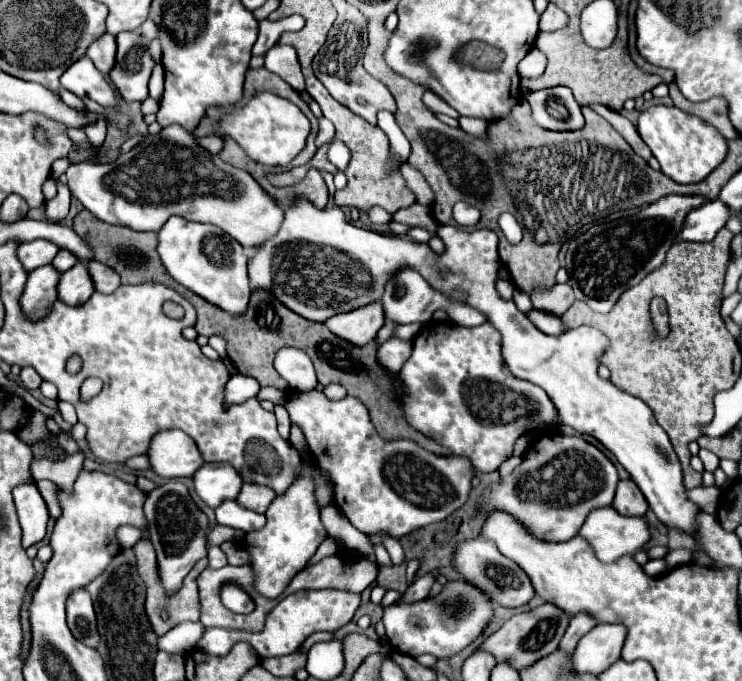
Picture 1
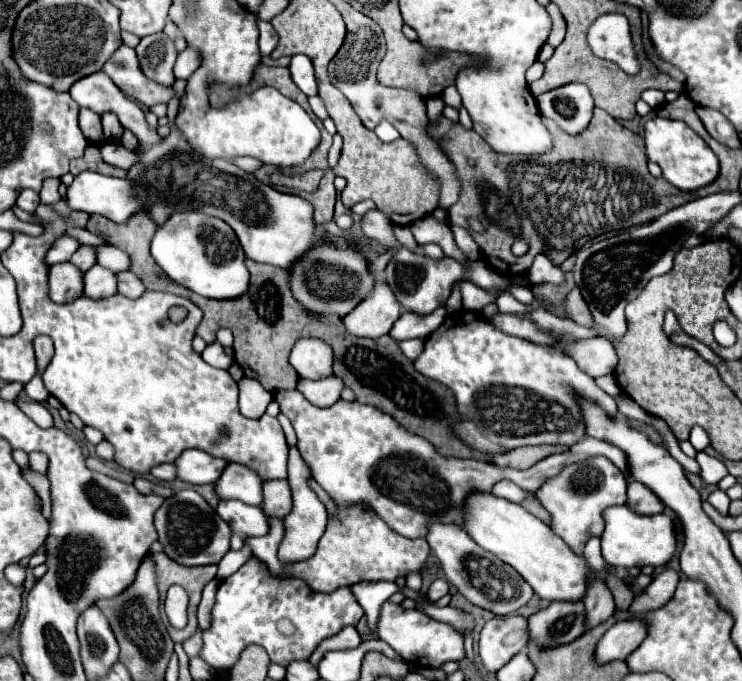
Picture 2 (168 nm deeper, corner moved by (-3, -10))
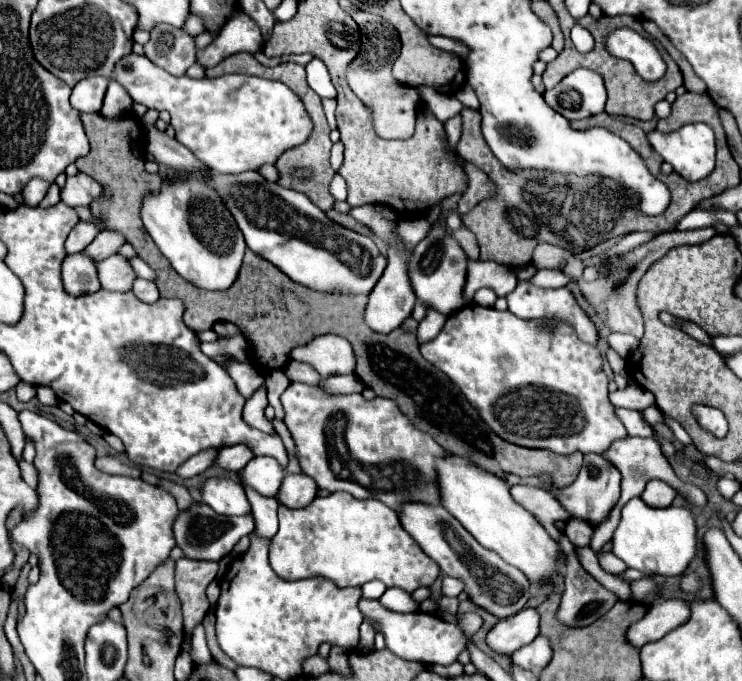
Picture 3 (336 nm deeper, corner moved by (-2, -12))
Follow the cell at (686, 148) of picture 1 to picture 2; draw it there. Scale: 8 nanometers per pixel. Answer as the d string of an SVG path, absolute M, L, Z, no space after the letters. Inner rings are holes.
M655 116L645 122L643 138L645 138L645 148L647 148L647 158L659 164L659 168L663 170L663 178L671 182L675 188L691 192L691 190L711 184L717 178L719 160L715 152L685 122Z

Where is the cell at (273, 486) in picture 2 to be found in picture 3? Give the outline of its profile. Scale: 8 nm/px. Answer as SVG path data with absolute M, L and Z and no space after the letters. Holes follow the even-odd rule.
M288 474L278 492L278 498L288 508L304 508L316 498L318 490L320 488L316 488L316 482L310 480L310 476Z

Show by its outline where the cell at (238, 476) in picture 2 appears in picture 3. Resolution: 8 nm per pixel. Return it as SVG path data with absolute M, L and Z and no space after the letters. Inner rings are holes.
M256 456L240 472L240 482L242 486L246 484L252 486L262 496L276 496L282 486L284 476L286 476L286 470L280 468L276 460L272 460L270 456L260 456L260 458Z

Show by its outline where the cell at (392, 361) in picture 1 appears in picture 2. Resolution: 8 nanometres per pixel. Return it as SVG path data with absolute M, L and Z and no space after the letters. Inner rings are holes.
M415 338L415 340L403 340L403 342L399 342L399 348L401 348L403 356L409 358L409 362L415 362L417 356L421 354L421 350L423 350L423 344L425 344L425 340Z

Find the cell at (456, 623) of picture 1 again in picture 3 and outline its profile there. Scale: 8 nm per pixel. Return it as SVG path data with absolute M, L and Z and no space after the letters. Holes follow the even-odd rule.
M360 598L358 602L360 612L376 624L378 632L386 636L388 650L392 650L396 656L404 660L416 660L424 664L452 664L458 660L458 654L466 648L466 636L460 632L456 624L448 624L436 614L424 614L424 612L412 612L412 614L398 614L392 610L386 610L378 600Z

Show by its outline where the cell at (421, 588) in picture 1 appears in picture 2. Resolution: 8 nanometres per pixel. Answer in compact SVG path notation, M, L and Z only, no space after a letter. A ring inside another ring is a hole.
M439 578L439 580L435 580L435 582L429 586L429 590L427 590L425 596L427 596L429 602L437 602L437 600L439 600L441 596L445 596L447 592L449 592L449 584Z

